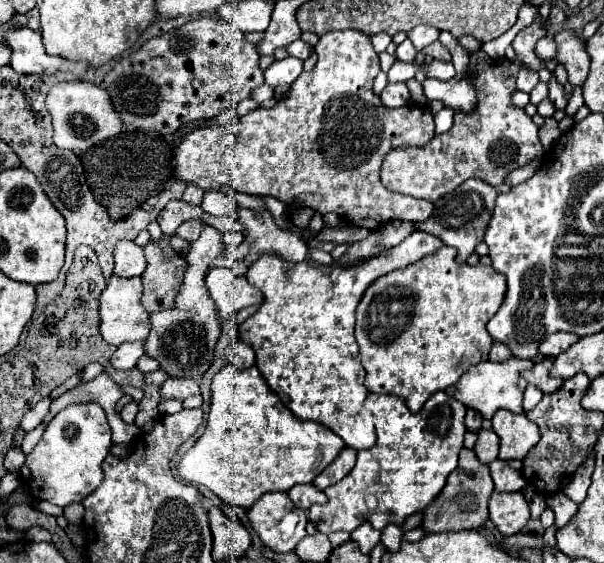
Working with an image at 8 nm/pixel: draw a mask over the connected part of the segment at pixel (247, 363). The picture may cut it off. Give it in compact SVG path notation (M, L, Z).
M236 341L230 345L228 349L228 363L238 367L238 369L246 369L246 367L252 367L254 361L256 361L256 353L254 349L250 349L250 345L242 343L242 341Z

